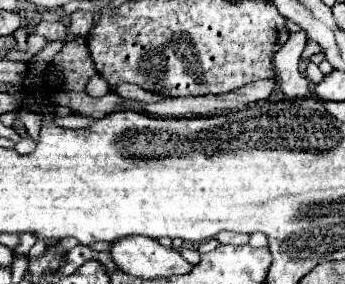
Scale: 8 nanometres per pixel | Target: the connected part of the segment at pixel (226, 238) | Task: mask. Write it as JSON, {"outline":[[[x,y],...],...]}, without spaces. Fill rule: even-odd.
{"outline":[[[226,230],[216,234],[216,240],[220,244],[234,244],[234,246],[248,244],[248,238],[250,238],[250,234],[238,234],[238,232],[226,232]]]}

